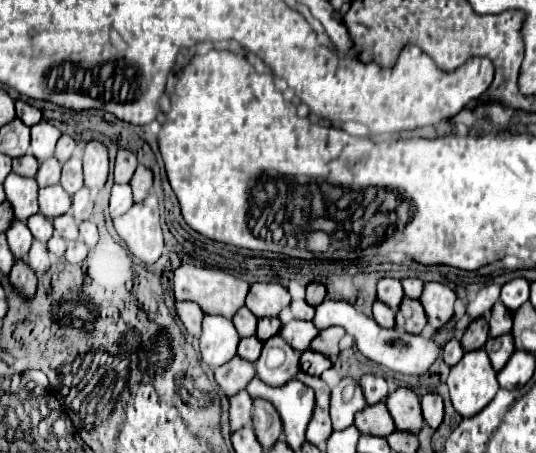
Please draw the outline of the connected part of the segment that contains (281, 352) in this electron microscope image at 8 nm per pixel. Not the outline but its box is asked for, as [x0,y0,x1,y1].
[256,336,300,386]

